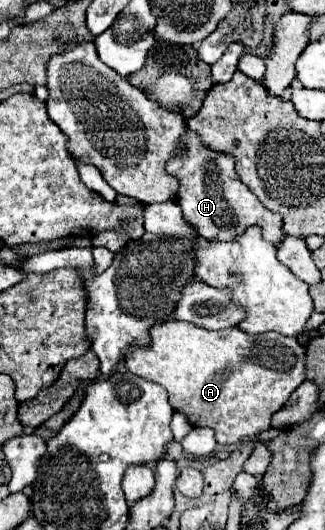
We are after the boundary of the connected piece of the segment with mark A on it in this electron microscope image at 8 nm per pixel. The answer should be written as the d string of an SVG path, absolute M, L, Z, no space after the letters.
M167 320L153 326L149 330L149 338L151 342L147 346L133 346L129 350L125 356L125 368L163 386L169 394L169 404L173 410L183 412L193 426L213 428L219 444L235 444L241 438L253 438L271 428L271 414L277 412L305 380L303 346L295 338L277 332L257 336L249 336L237 328L211 332L189 322Z

